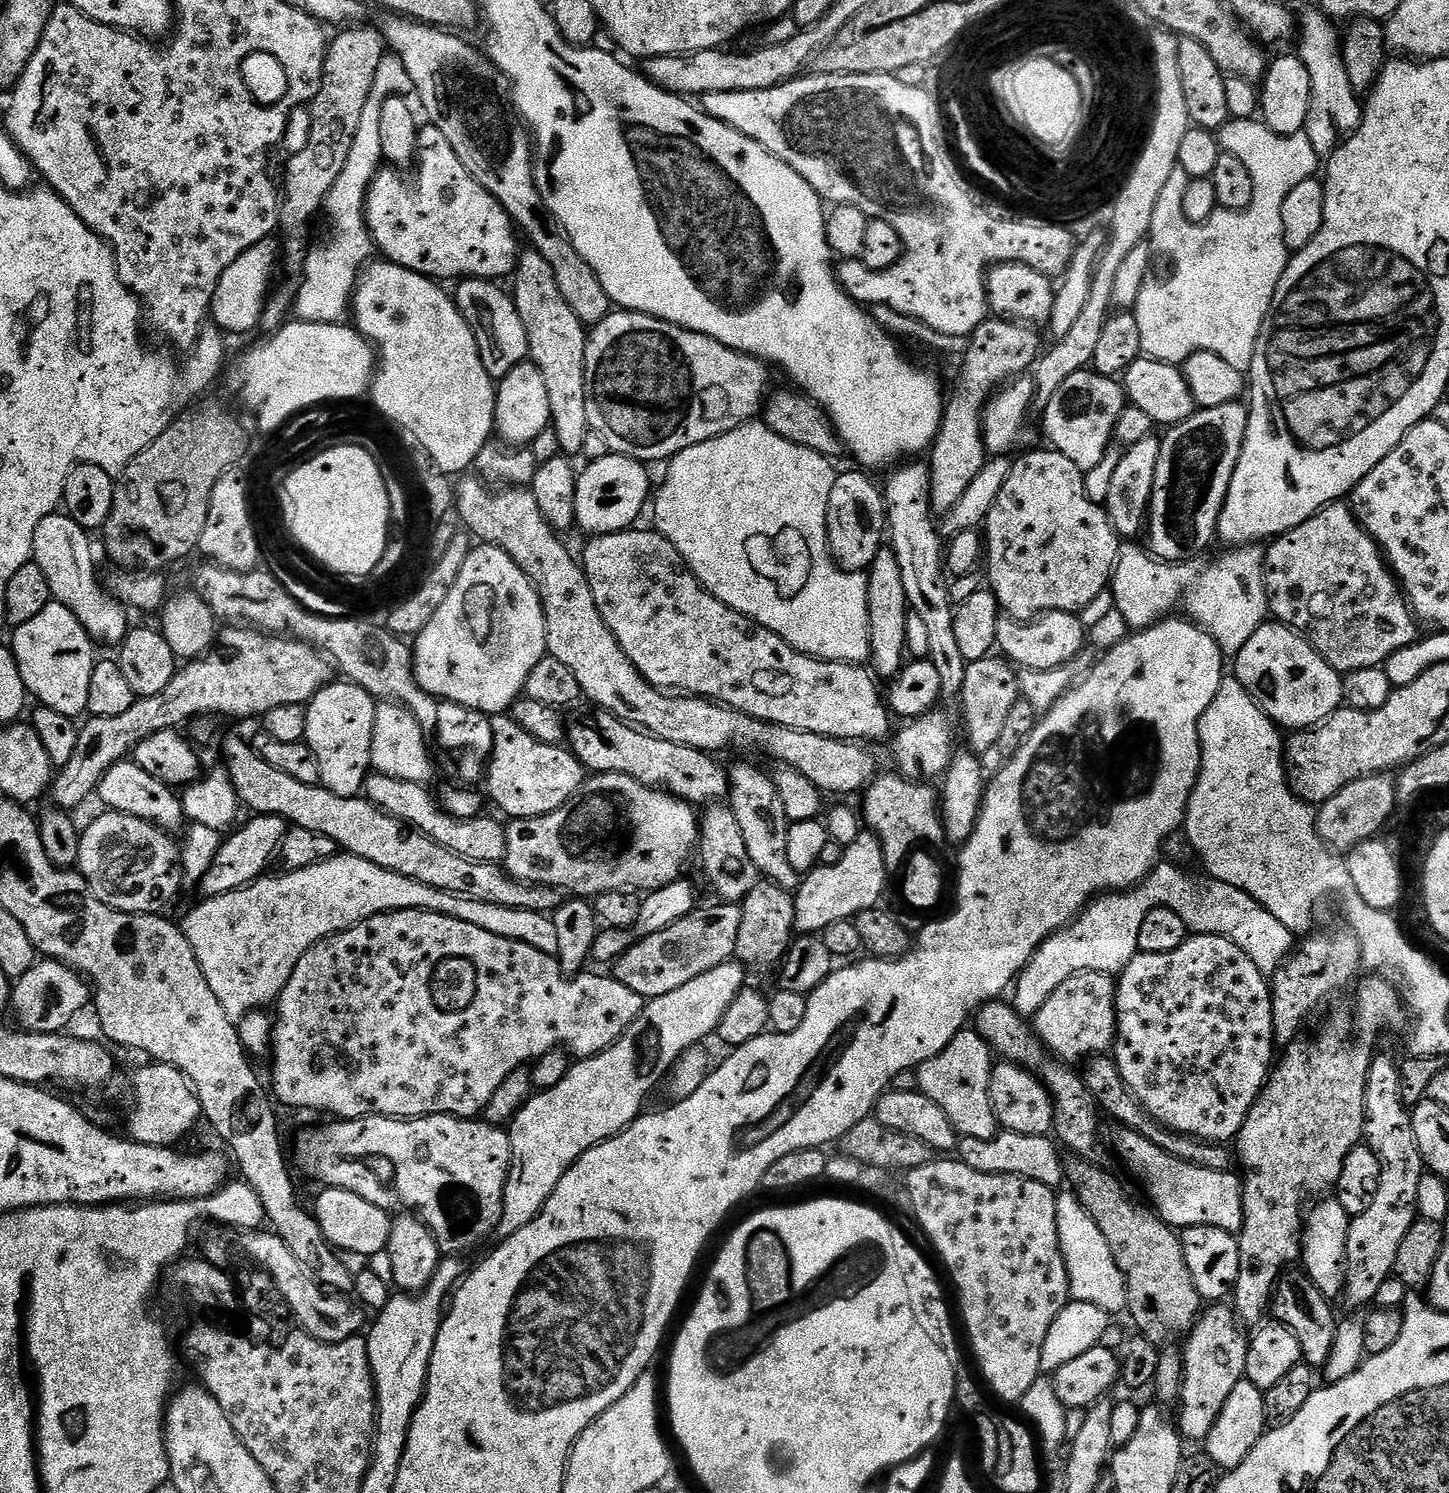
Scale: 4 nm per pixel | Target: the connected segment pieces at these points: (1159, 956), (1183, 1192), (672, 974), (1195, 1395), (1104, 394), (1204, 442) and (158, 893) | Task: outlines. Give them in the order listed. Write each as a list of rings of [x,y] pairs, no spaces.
[[[1189,935],[1176,949],[1166,953],[1146,953],[1137,951],[1136,956],[1118,974],[1116,980],[1116,1043],[1114,1059],[1122,1074],[1122,1082],[1138,1098],[1144,1107],[1158,1123],[1169,1128],[1171,1132],[1182,1132],[1186,1136],[1195,1136],[1197,1140],[1209,1142],[1232,1142],[1242,1130],[1242,1122],[1250,1114],[1250,1110],[1260,1099],[1264,1085],[1268,1083],[1269,1075],[1274,1067],[1272,1048],[1276,1044],[1274,1034],[1274,1018],[1272,1017],[1272,990],[1265,973],[1250,962],[1236,943],[1221,936]]]
[[[1121,1127],[1116,1136],[1116,1152],[1120,1155],[1120,1160],[1144,1183],[1144,1188],[1148,1191],[1148,1196],[1152,1199],[1151,1207],[1157,1216],[1165,1224],[1172,1225],[1177,1230],[1193,1228],[1194,1226],[1218,1226],[1222,1230],[1233,1234],[1239,1233],[1244,1221],[1244,1190],[1242,1180],[1235,1171],[1219,1172],[1218,1170],[1206,1170],[1194,1166],[1190,1162],[1182,1162],[1166,1150],[1154,1146],[1150,1138],[1144,1138],[1130,1128]]]
[[[715,902],[709,908],[697,906],[686,918],[674,922],[674,926],[666,926],[658,934],[650,934],[627,948],[614,964],[614,975],[626,986],[636,989],[636,993],[645,998],[670,994],[670,990],[678,990],[678,986],[686,986],[690,978],[698,978],[698,974],[706,974],[706,970],[714,970],[714,966],[729,963],[735,957],[738,942],[738,926],[742,926],[742,910],[736,902]]]
[[[1212,1302],[1201,1311],[1182,1347],[1184,1377],[1180,1379],[1178,1431],[1185,1441],[1203,1442],[1210,1430],[1214,1430],[1214,1422],[1218,1422],[1226,1398],[1230,1398],[1234,1386],[1244,1379],[1249,1339],[1249,1333],[1236,1316],[1236,1309],[1227,1303]]]
[[[1095,370],[1070,374],[1042,408],[1044,432],[1052,443],[1049,445],[1066,454],[1080,472],[1091,474],[1103,462],[1108,443],[1113,443],[1116,423],[1125,406],[1126,393],[1119,379],[1100,376]]]
[[[1237,402],[1223,404],[1213,408],[1200,408],[1187,416],[1181,424],[1173,424],[1160,440],[1158,466],[1154,470],[1154,490],[1152,501],[1148,507],[1146,521],[1146,548],[1155,559],[1165,562],[1188,562],[1199,552],[1204,552],[1217,539],[1216,527],[1226,502],[1226,494],[1230,490],[1230,482],[1234,478],[1234,470],[1238,466],[1240,451],[1248,429],[1248,404]]]
[[[101,811],[97,820],[92,820],[80,834],[80,858],[78,871],[88,884],[88,889],[106,906],[119,912],[143,912],[160,914],[164,907],[185,887],[184,870],[181,864],[181,845],[172,834],[149,820],[131,816],[125,812]]]

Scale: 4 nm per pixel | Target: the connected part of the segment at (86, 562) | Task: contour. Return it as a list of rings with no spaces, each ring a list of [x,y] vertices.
[[[53,514],[42,518],[34,530],[32,554],[34,562],[50,582],[52,599],[66,606],[82,622],[93,641],[119,645],[130,629],[129,609],[121,604],[111,591],[96,577],[96,564],[92,561],[89,533],[66,514]]]

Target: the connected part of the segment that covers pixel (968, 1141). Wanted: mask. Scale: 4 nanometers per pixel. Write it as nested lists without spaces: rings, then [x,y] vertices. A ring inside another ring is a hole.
[[[997,1131],[994,1138],[963,1137],[958,1144],[958,1159],[974,1170],[982,1170],[986,1174],[1014,1174],[1022,1178],[1030,1178],[1034,1182],[1042,1182],[1056,1190],[1065,1183],[1066,1164],[1060,1161],[1061,1149],[1055,1139],[1048,1136],[1031,1136],[1017,1132]]]

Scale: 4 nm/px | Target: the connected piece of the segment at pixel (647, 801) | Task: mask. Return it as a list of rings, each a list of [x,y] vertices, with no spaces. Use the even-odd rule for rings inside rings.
[[[597,772],[589,775],[584,784],[577,792],[569,796],[568,801],[558,810],[554,810],[545,816],[535,816],[525,820],[513,819],[507,825],[508,841],[506,842],[506,854],[503,858],[503,865],[508,873],[514,878],[525,880],[531,884],[545,884],[555,888],[563,888],[565,893],[575,894],[580,898],[595,898],[604,895],[606,892],[624,892],[625,890],[636,890],[632,888],[644,888],[651,890],[661,888],[667,884],[672,884],[675,880],[681,879],[685,875],[684,867],[688,864],[688,859],[693,859],[700,842],[700,821],[698,812],[693,805],[686,800],[681,800],[672,793],[658,788],[652,788],[648,784],[638,782],[621,772]]]

